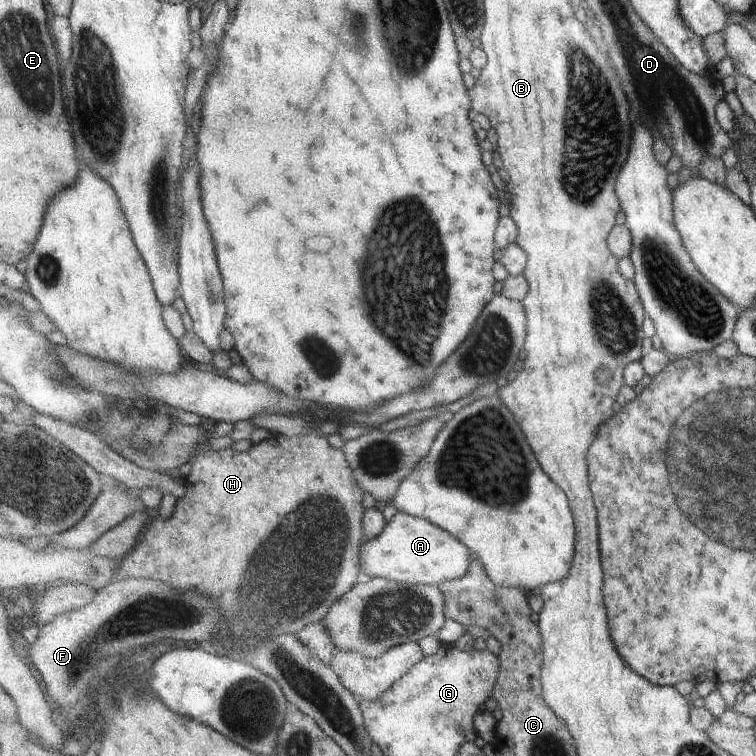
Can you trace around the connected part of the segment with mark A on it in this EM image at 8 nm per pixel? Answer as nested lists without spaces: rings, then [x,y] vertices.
[[[397,511],[377,538],[365,540],[361,551],[363,572],[399,583],[437,585],[467,576],[471,550],[458,537],[430,520]]]

